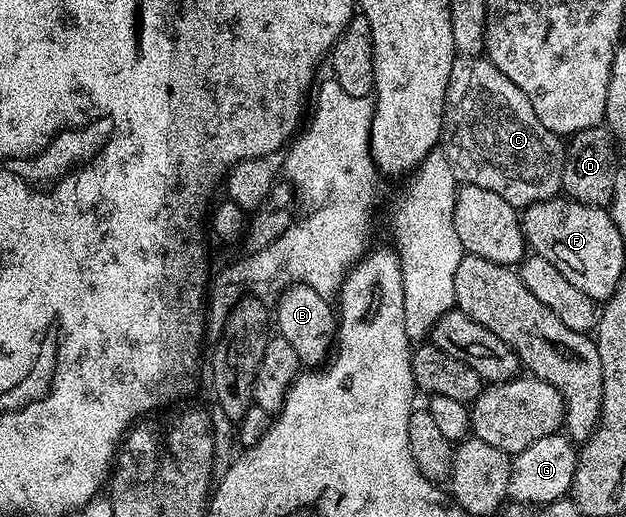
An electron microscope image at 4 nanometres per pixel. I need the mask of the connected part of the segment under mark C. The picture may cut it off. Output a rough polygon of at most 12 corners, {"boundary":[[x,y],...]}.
{"boundary":[[484,55],[453,58],[443,148],[514,207],[562,192],[566,142]]}

